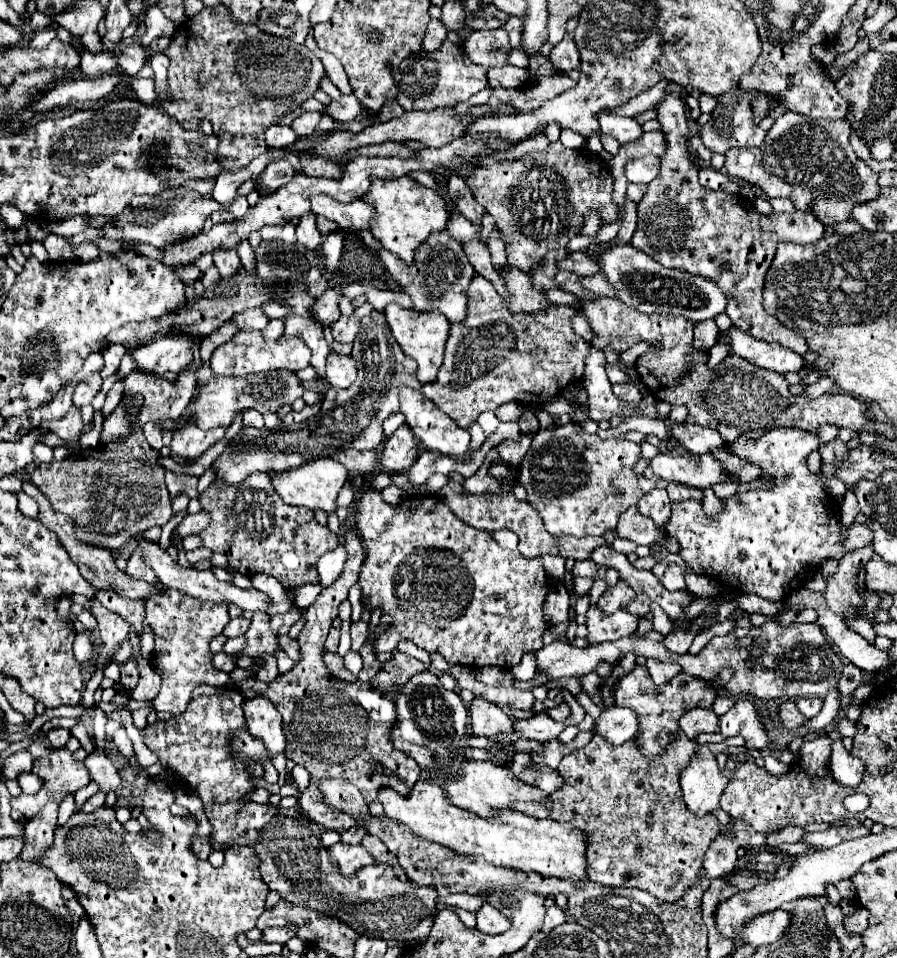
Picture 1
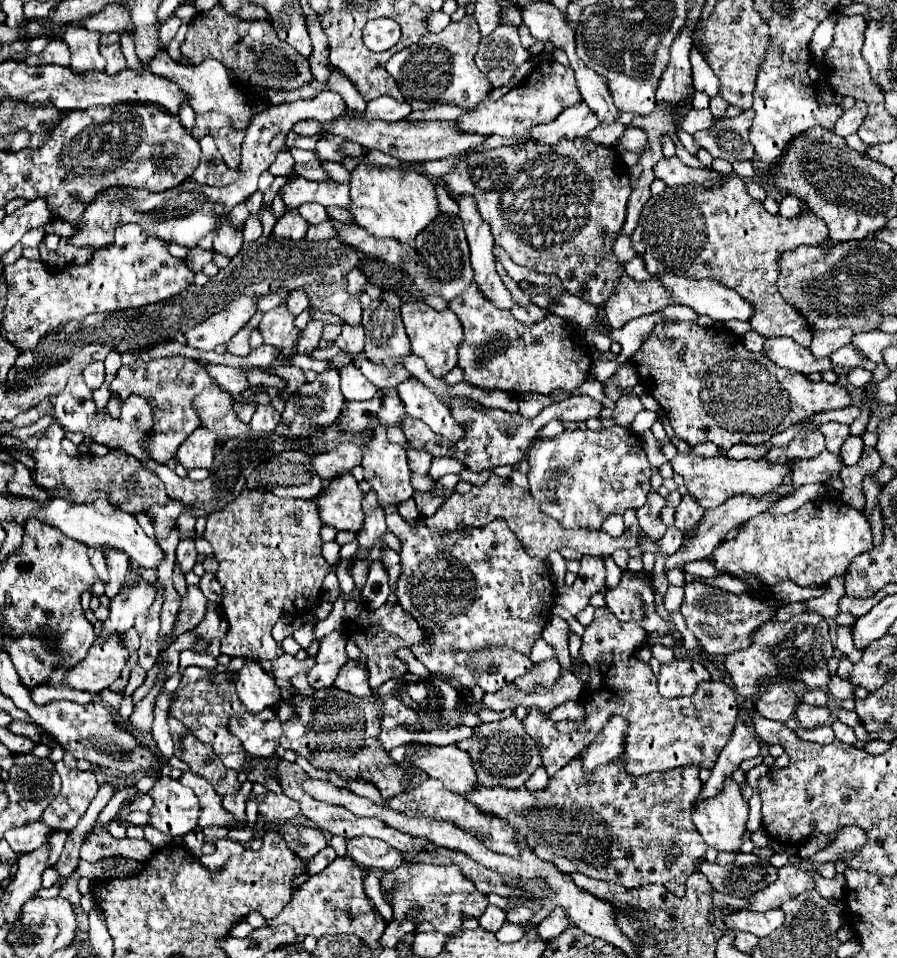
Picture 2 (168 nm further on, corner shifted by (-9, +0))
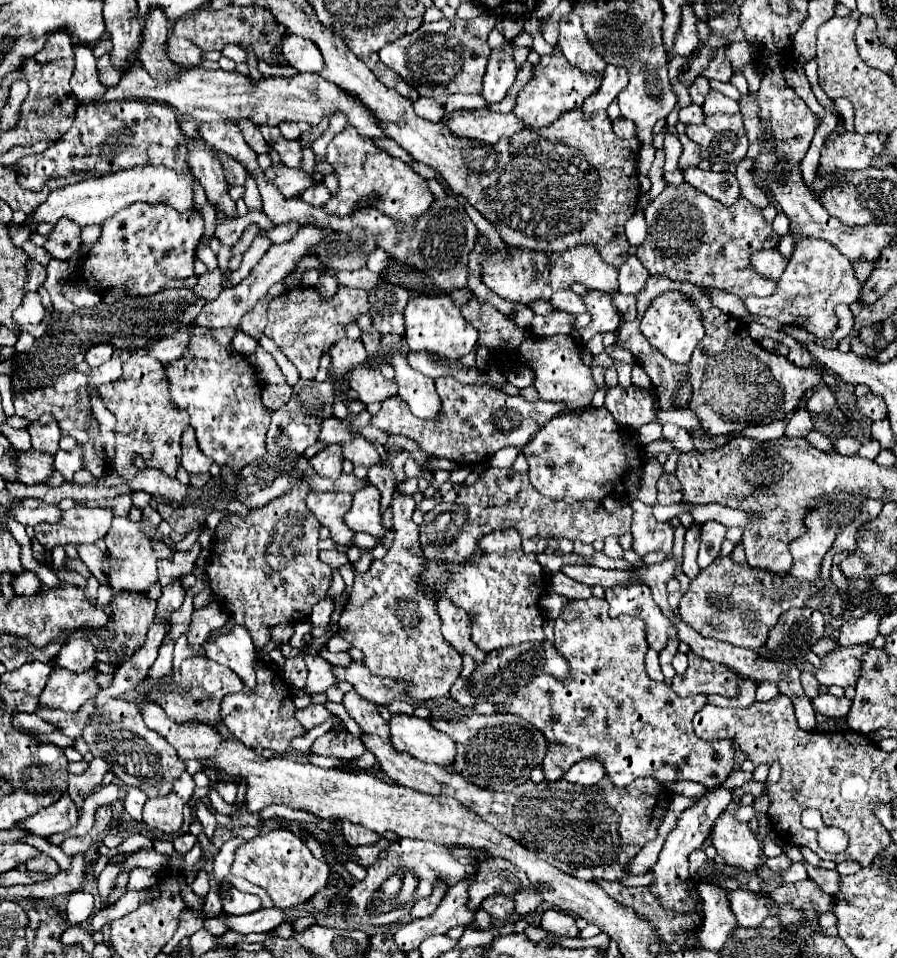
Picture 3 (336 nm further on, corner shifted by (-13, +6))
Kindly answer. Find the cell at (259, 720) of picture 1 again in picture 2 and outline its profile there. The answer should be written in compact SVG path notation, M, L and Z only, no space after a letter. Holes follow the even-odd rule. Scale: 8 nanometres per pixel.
M245 658L243 668L235 674L235 686L239 700L249 712L261 712L281 700L281 688L251 658Z

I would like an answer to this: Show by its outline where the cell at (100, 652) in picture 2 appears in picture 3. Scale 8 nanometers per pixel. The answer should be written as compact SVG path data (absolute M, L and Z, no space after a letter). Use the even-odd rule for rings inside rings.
M57 666L49 674L49 680L47 680L45 690L41 692L39 704L73 712L81 704L97 696L97 692L101 690L101 686L97 684L97 676L99 676L97 666L81 674L73 674L71 670Z

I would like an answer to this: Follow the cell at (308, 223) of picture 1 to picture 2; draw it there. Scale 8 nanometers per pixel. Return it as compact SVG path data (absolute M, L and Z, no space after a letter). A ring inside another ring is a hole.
M307 202L307 204L301 204L301 208L297 208L299 214L309 222L309 224L317 224L317 222L325 222L327 220L327 212L321 204L315 204L315 202Z

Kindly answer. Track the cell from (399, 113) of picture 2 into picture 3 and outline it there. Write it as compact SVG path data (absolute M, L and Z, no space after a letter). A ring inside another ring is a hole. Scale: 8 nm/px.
M419 98L413 102L413 110L417 116L421 118L427 118L431 122L439 122L441 116L443 116L443 108L435 102L435 100L429 100L429 98Z

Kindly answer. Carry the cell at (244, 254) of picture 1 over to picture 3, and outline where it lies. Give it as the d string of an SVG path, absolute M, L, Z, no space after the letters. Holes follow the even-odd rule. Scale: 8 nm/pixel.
M247 178L245 182L245 196L243 196L245 204L249 210L261 210L261 198L259 198L259 190L253 182L253 178Z

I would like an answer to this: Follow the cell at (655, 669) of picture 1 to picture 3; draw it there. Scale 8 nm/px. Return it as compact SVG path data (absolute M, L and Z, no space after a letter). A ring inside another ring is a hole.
M687 652L689 668L683 674L675 674L671 688L677 696L693 694L721 694L727 698L737 696L737 678L735 672L723 664L709 662L695 652Z

